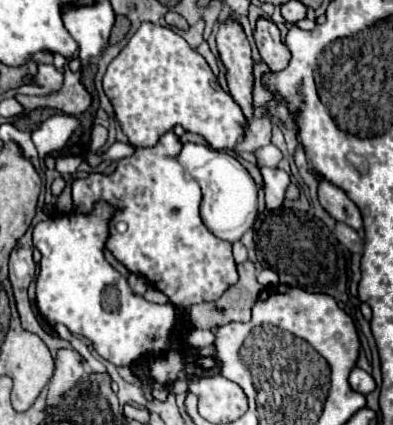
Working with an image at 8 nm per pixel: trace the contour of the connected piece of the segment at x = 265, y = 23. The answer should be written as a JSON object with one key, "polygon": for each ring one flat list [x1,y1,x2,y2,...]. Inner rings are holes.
{"polygon":[[260,17,256,21,254,39,256,39,256,47,260,51,262,61,270,67,272,73,286,69,286,65,290,63,290,51,282,43,280,29,276,27,274,21,270,21,268,17]]}

